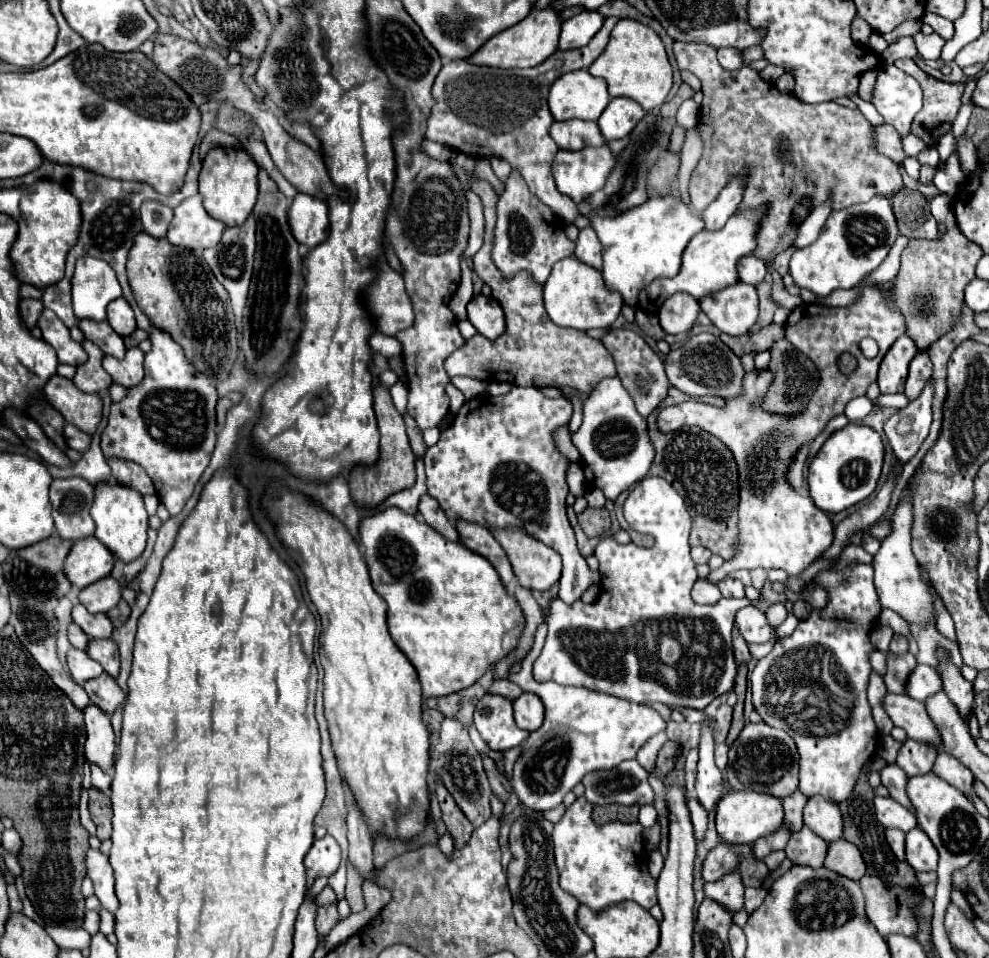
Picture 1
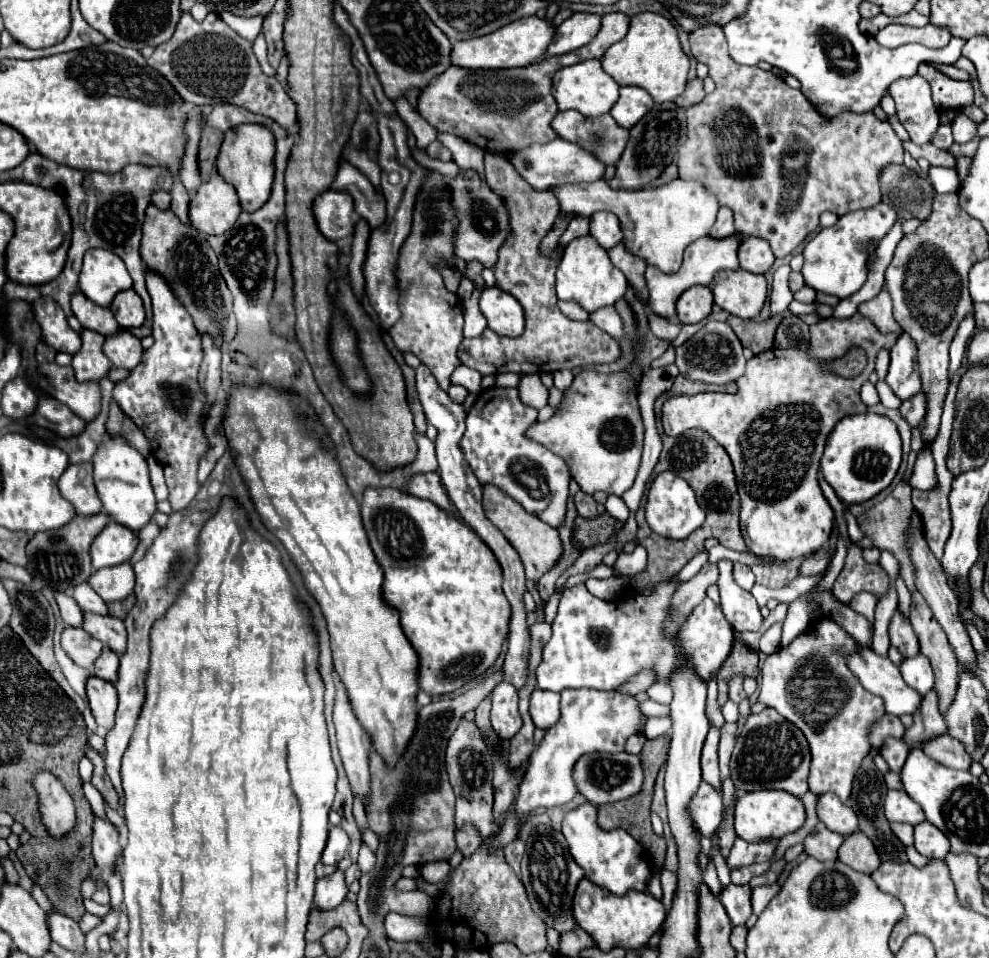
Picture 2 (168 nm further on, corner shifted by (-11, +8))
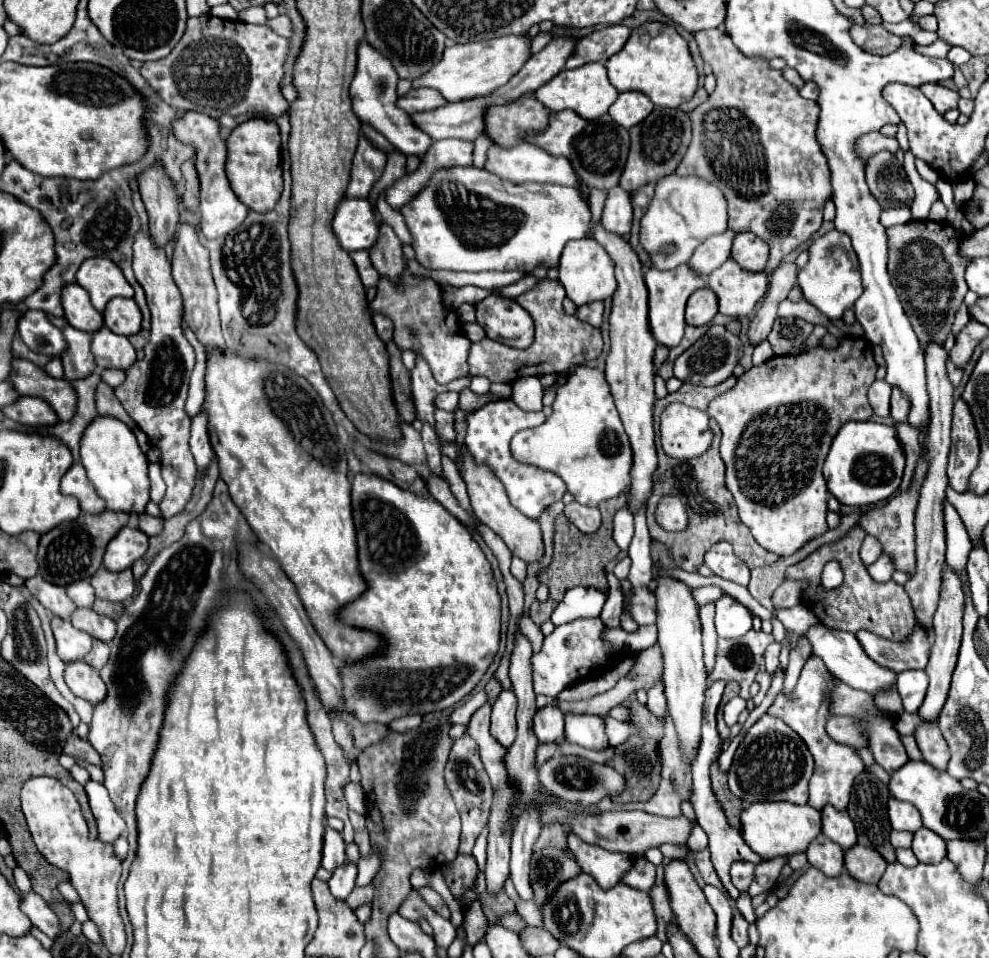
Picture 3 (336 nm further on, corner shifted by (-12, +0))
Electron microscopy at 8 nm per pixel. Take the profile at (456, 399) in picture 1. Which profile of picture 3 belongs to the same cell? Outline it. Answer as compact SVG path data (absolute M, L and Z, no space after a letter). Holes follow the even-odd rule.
M451 391L441 393L441 395L437 395L435 405L437 405L437 409L443 409L443 411L455 411L459 405L459 393L451 393Z

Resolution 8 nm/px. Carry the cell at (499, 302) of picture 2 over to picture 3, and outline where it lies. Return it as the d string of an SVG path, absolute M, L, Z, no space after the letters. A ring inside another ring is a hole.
M493 295L475 307L477 307L477 323L487 331L489 339L505 343L509 347L517 347L517 349L527 349L533 343L533 319L515 299Z

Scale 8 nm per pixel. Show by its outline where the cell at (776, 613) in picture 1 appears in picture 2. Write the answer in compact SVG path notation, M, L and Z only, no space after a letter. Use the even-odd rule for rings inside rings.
M774 623L762 637L760 637L760 651L766 655L772 655L780 649L780 633L782 633L782 623Z

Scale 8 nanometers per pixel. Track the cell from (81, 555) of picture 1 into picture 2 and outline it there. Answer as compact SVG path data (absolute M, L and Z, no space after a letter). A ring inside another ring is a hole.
M110 521L106 529L96 537L92 543L92 565L94 569L100 567L112 567L118 563L124 563L132 557L132 553L138 547L138 535L124 525Z

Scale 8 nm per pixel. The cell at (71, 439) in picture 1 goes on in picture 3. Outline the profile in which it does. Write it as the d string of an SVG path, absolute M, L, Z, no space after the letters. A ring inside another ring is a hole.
M21 397L21 401L3 407L1 411L5 413L5 417L27 427L49 427L57 425L59 421L57 413L53 413L53 409L49 409L49 405L45 405L45 401L41 401L39 397Z

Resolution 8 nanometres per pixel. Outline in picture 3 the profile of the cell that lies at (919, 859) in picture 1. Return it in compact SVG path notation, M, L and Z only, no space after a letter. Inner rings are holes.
M921 827L913 837L913 853L921 863L939 863L947 855L947 845L937 833Z

